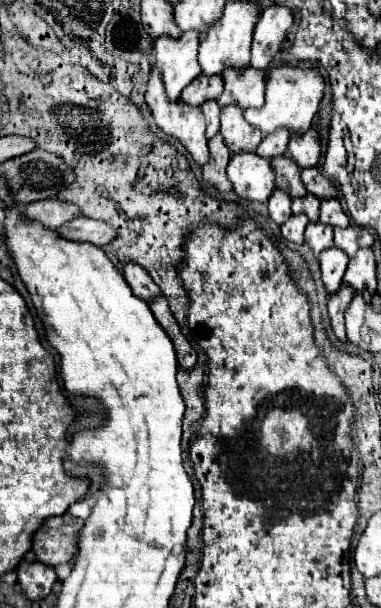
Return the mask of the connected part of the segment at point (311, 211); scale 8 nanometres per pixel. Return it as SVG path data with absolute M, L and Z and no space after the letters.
M307 194L303 198L295 198L293 200L293 212L305 212L307 218L313 222L313 220L319 220L319 198L313 196L313 194Z

